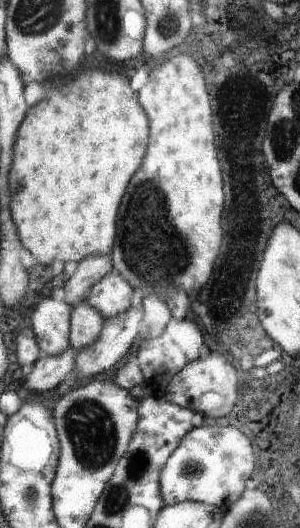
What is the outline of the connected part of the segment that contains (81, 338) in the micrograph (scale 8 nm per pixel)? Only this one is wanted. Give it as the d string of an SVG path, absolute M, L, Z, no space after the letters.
M86 302L77 304L72 308L73 316L70 318L70 347L77 352L91 346L105 324L105 319L95 307Z

